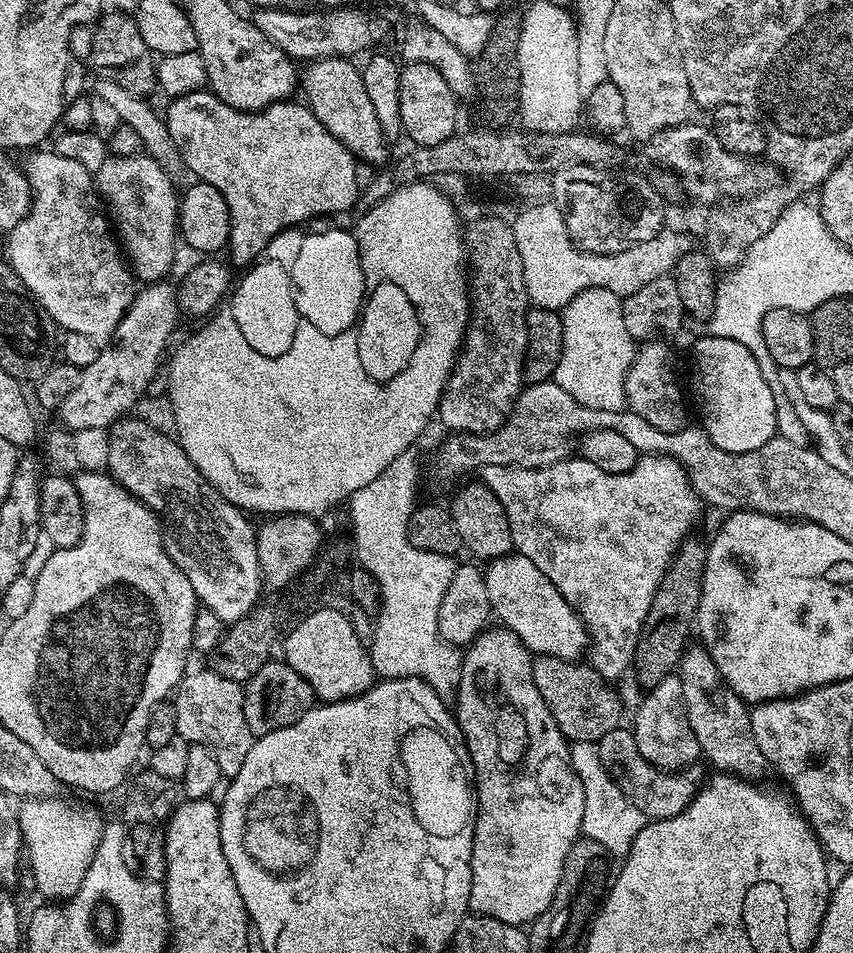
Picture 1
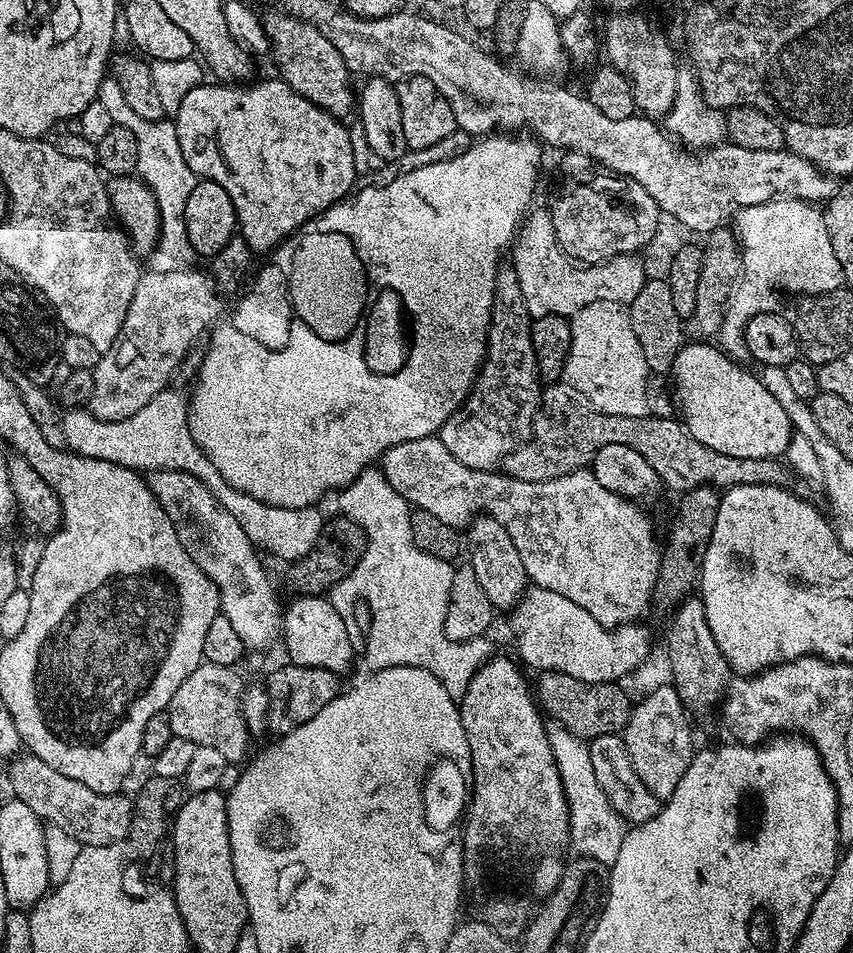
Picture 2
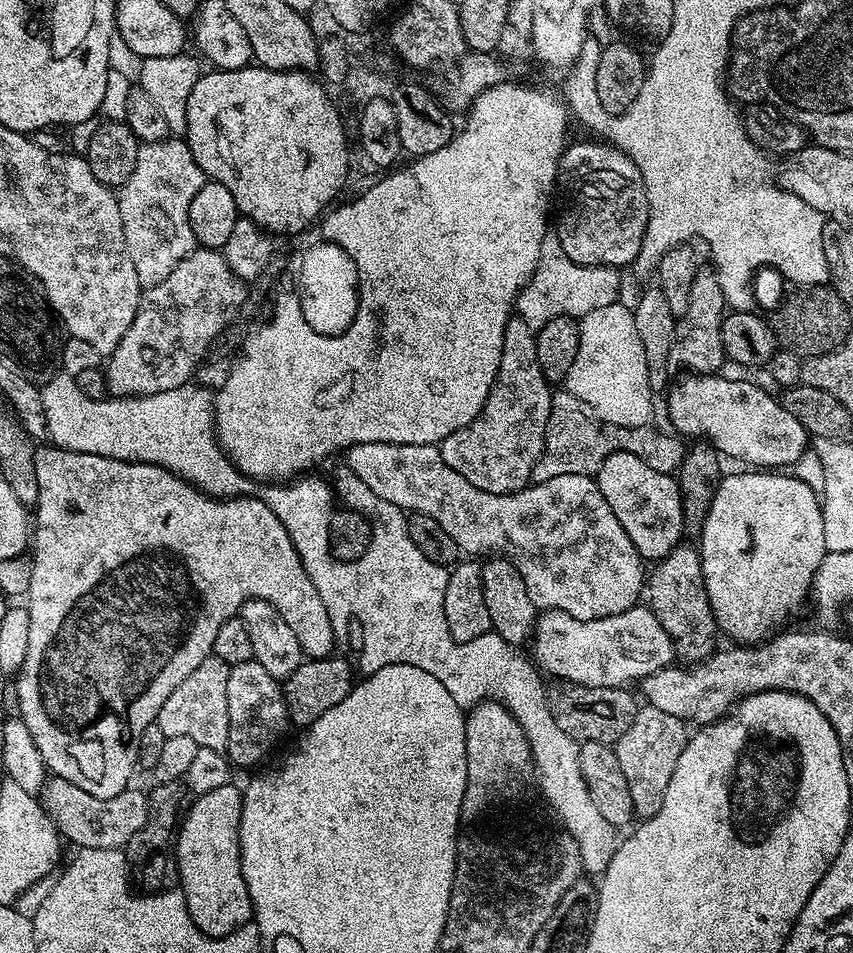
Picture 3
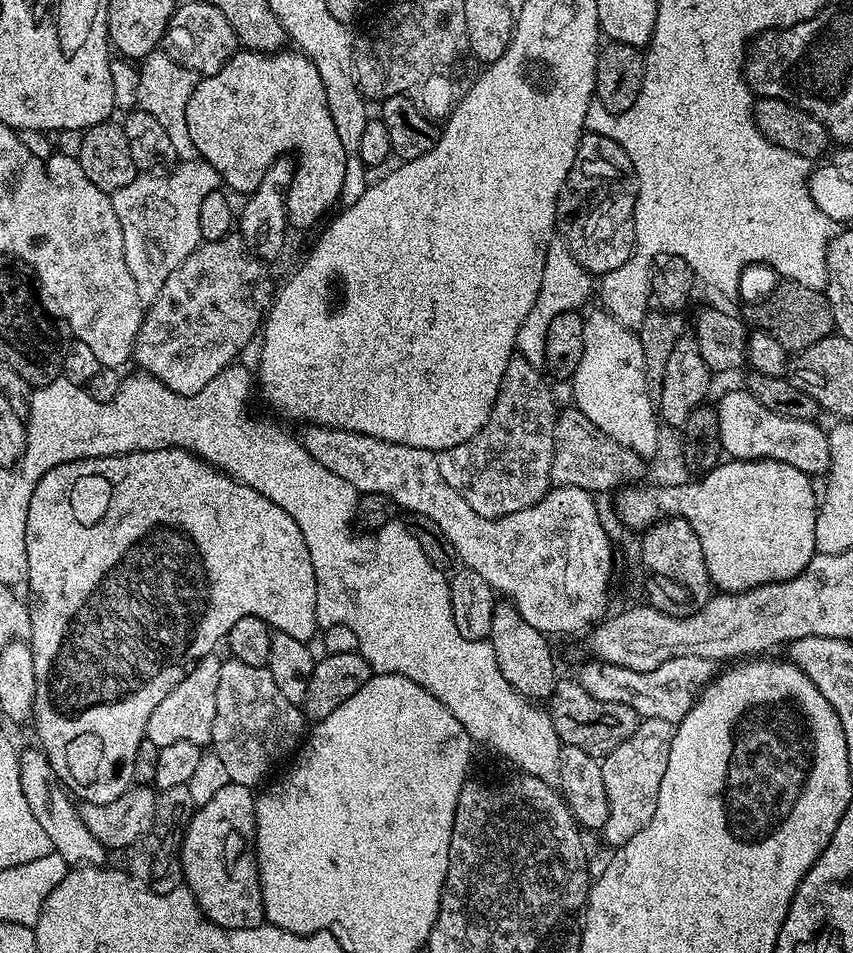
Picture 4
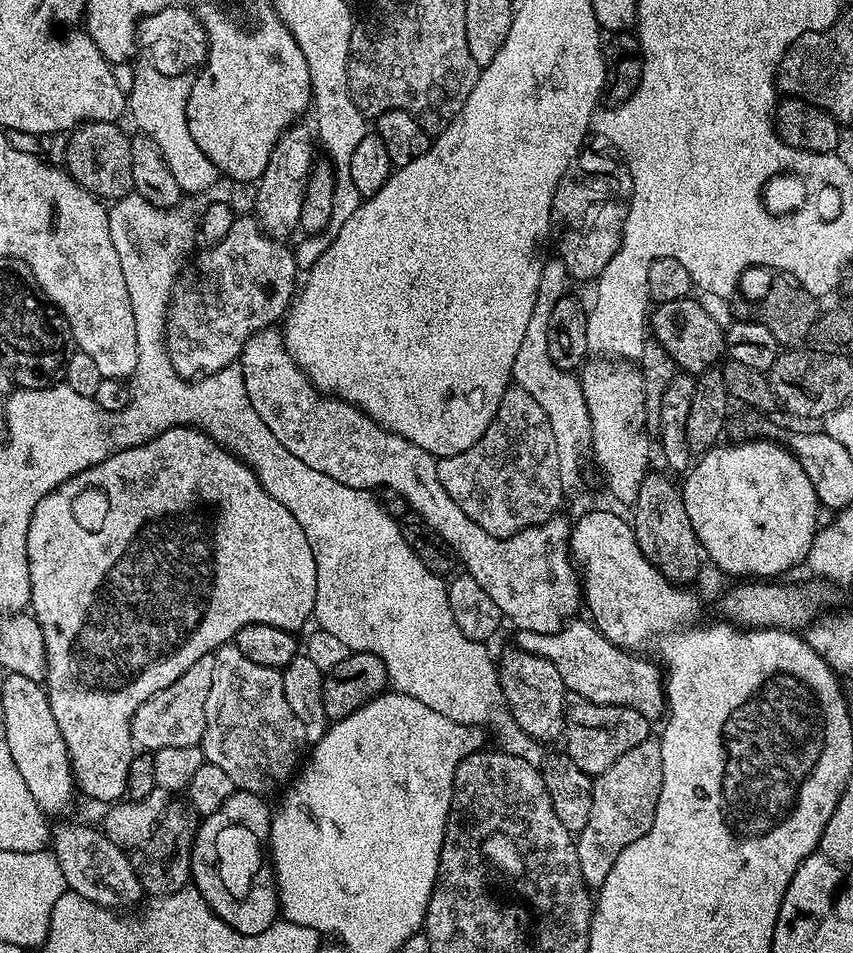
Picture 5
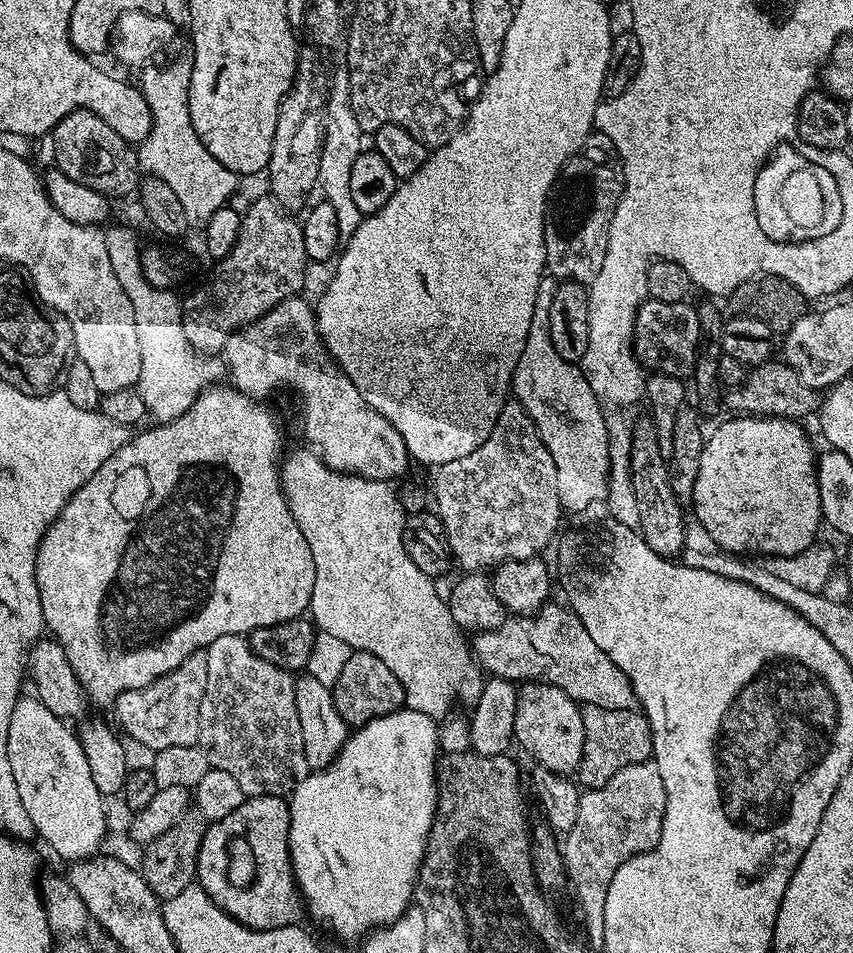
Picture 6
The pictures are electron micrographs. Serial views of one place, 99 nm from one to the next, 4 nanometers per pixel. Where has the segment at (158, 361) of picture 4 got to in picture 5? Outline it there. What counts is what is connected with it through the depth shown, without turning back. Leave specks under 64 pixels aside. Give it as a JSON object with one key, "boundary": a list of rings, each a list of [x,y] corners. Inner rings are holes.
{"boundary":[[[240,214],[234,226],[230,226],[230,234],[226,234],[222,242],[207,245],[203,249],[205,252],[197,251],[193,264],[192,261],[185,263],[172,286],[166,329],[168,357],[178,375],[186,380],[212,376],[218,370],[239,361],[240,351],[253,334],[265,326],[283,321],[298,291],[296,256],[288,246],[287,243],[269,238],[260,229],[255,215]]]}

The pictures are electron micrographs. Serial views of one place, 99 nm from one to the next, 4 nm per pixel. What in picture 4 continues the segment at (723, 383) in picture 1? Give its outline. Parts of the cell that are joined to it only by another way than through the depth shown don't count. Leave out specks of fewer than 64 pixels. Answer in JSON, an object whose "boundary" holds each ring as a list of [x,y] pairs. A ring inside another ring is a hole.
{"boundary":[[[743,387],[727,392],[717,399],[714,409],[718,420],[718,434],[723,451],[734,460],[777,460],[786,462],[786,466],[794,466],[794,470],[802,470],[809,478],[820,478],[831,466],[831,448],[828,445],[829,433],[819,428],[819,423],[798,418],[782,418],[782,414],[774,414],[758,402],[752,393]]]}

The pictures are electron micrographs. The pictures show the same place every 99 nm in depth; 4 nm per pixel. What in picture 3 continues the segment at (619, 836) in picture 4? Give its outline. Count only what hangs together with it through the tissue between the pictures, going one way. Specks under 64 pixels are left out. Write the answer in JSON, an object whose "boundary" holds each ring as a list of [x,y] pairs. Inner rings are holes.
{"boundary":[[[644,706],[637,711],[630,730],[616,740],[614,747],[618,766],[622,766],[632,810],[637,817],[647,818],[662,810],[666,786],[670,786],[670,778],[674,778],[674,766],[678,766],[678,758],[682,758],[682,750],[690,735],[689,729],[684,728],[687,728],[685,721],[674,718],[674,714]]]}

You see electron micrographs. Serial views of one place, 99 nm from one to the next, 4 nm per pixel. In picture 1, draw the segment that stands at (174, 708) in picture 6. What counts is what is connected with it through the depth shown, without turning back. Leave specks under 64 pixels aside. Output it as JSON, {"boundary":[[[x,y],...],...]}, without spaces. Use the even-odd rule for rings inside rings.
{"boundary":[[[213,670],[206,672],[189,671],[180,681],[175,693],[174,703],[178,714],[177,736],[189,744],[205,744],[218,758],[221,777],[233,777],[242,770],[246,754],[254,739],[250,726],[244,717],[244,689],[238,681],[222,678]]]}

